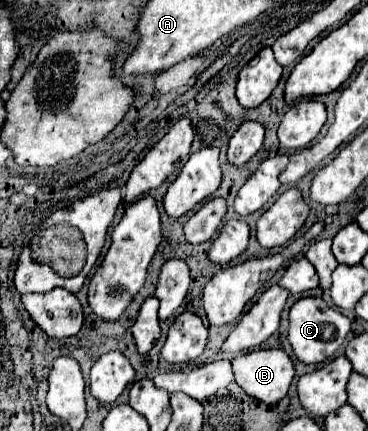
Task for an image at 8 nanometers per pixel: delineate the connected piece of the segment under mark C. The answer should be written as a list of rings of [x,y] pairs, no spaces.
[[[303,297],[289,309],[287,339],[293,347],[295,357],[301,363],[317,365],[317,363],[323,363],[325,359],[329,359],[339,349],[339,345],[345,341],[345,335],[349,333],[349,329],[351,329],[351,321],[337,309],[327,307],[321,297]]]

